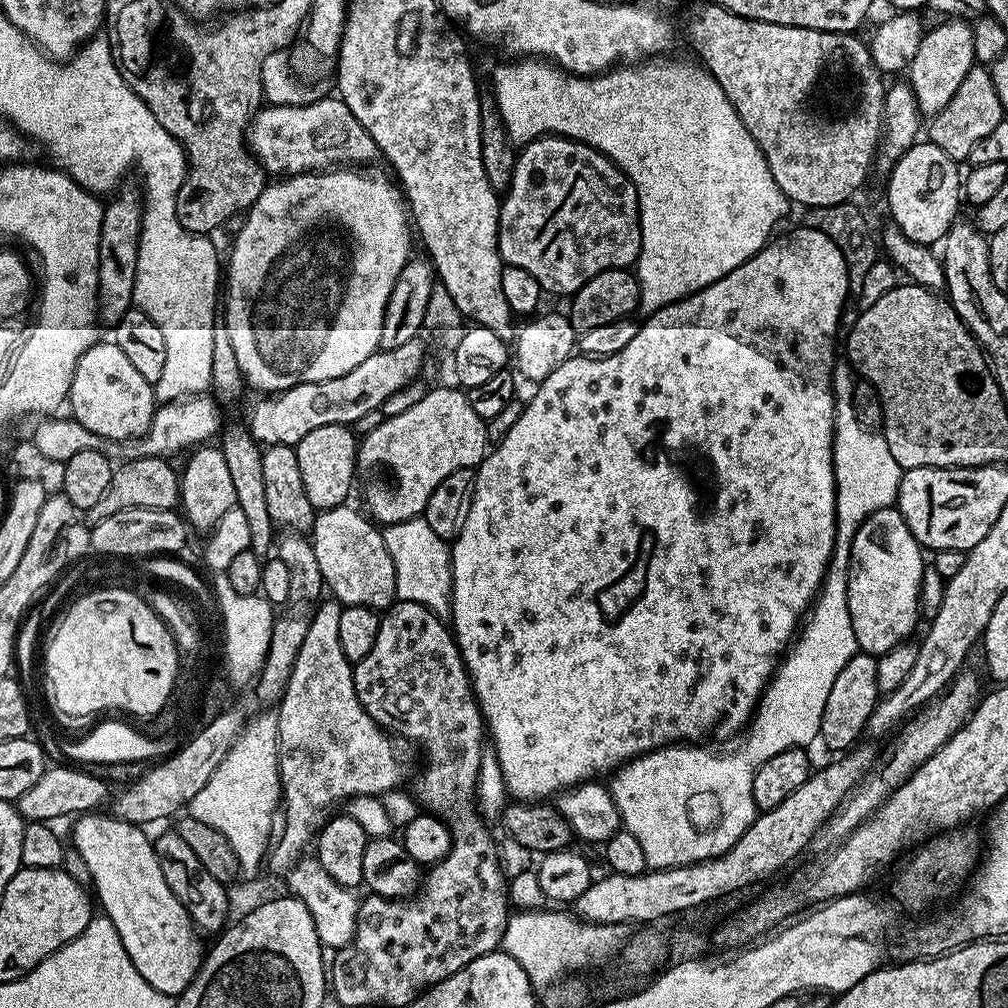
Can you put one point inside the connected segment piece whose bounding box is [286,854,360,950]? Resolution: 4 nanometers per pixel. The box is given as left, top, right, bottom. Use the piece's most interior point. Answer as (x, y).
(334, 908)

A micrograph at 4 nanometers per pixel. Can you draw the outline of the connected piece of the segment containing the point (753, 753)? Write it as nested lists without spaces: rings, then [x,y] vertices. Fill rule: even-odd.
[[[837,359],[832,374],[832,395],[836,397],[836,411],[839,413],[836,422],[836,441],[834,444],[834,459],[836,461],[836,541],[834,542],[834,550],[832,551],[832,557],[830,558],[828,569],[824,575],[824,582],[820,585],[820,591],[816,593],[816,598],[812,602],[812,607],[807,613],[806,619],[799,625],[798,635],[793,639],[787,651],[785,651],[776,671],[772,673],[772,679],[768,681],[768,687],[764,689],[764,695],[760,697],[760,703],[756,705],[756,710],[752,714],[750,727],[743,733],[743,736],[745,735],[744,741],[742,741],[737,748],[730,749],[729,752],[715,752],[712,748],[700,748],[704,746],[693,746],[688,742],[667,744],[664,748],[656,748],[653,752],[646,752],[644,755],[636,757],[635,760],[621,764],[611,777],[611,780],[613,780],[612,784],[610,783],[610,791],[614,802],[618,806],[618,814],[620,815],[620,823],[623,831],[634,834],[634,838],[638,838],[638,842],[642,842],[642,850],[646,853],[646,862],[648,863],[649,869],[677,868],[683,864],[697,864],[703,860],[713,860],[714,857],[721,856],[723,852],[730,850],[730,846],[734,846],[734,842],[738,842],[738,838],[742,838],[742,834],[746,834],[746,830],[755,822],[758,815],[758,809],[754,802],[754,790],[752,789],[754,774],[763,764],[770,762],[770,758],[774,758],[774,754],[782,754],[782,750],[790,750],[791,748],[804,748],[808,746],[808,743],[810,743],[812,739],[815,741],[817,737],[819,737],[820,727],[822,726],[822,710],[826,710],[826,698],[830,698],[830,690],[834,687],[834,678],[838,678],[838,674],[842,674],[842,666],[846,666],[846,662],[850,662],[850,658],[854,658],[857,654],[858,649],[856,647],[856,639],[854,638],[854,622],[850,622],[850,602],[848,601],[848,587],[850,586],[850,546],[854,542],[854,534],[858,534],[862,522],[866,522],[866,518],[870,518],[870,514],[895,505],[896,495],[900,489],[902,470],[898,466],[898,461],[894,459],[894,454],[888,452],[888,447],[883,438],[878,438],[877,433],[873,431],[873,429],[863,428],[861,424],[856,423],[856,419],[852,413],[855,385],[856,380],[854,379],[854,369],[852,365],[848,363],[847,359]]]

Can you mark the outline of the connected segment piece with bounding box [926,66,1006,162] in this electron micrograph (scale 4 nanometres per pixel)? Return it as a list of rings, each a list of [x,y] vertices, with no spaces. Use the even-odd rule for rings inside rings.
[[[974,66],[966,78],[962,78],[954,98],[946,102],[938,115],[931,117],[929,124],[932,125],[929,128],[927,125],[926,136],[928,132],[927,139],[951,160],[964,162],[967,161],[970,150],[974,150],[974,145],[981,138],[986,138],[986,134],[990,134],[990,130],[994,130],[994,126],[1005,119],[1006,109],[1002,102],[998,102],[998,90],[994,90],[991,71],[984,66]]]

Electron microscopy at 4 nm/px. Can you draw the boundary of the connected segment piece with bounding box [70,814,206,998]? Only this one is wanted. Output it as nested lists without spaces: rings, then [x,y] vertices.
[[[84,814],[75,821],[72,828],[71,847],[82,854],[82,862],[90,870],[91,887],[95,899],[102,907],[103,915],[114,922],[114,930],[118,930],[118,938],[122,938],[122,946],[126,946],[126,954],[130,954],[130,962],[134,962],[134,970],[154,986],[162,994],[173,998],[185,992],[190,982],[198,974],[206,955],[205,945],[200,945],[201,933],[192,923],[192,915],[178,902],[174,890],[166,886],[166,878],[160,869],[160,859],[156,856],[153,841],[143,827],[125,820],[117,820],[111,814]]]

